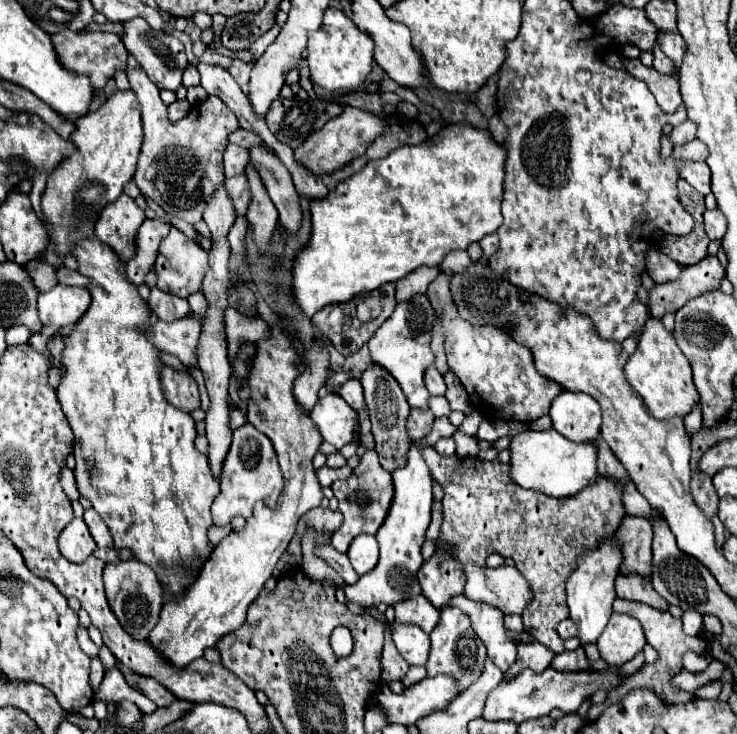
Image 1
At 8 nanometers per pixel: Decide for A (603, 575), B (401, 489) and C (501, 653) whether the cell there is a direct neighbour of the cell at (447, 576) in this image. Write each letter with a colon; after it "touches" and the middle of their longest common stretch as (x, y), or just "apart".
A: apart
B: touches (417, 577)
C: touches (455, 597)

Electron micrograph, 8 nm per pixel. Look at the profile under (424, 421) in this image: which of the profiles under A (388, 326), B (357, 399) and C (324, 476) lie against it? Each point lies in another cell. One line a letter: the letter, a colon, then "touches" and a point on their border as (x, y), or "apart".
A: touches (419, 409)
B: apart
C: apart

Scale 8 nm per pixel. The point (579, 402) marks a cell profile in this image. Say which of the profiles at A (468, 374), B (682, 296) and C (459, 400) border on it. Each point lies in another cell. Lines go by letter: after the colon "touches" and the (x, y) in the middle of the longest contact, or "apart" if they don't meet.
A: touches (553, 399)
B: apart
C: apart

